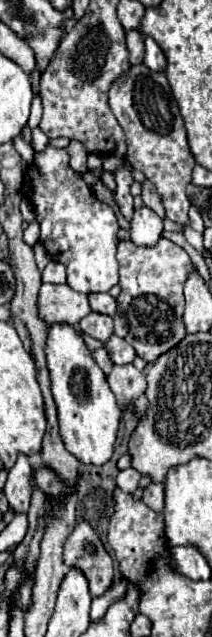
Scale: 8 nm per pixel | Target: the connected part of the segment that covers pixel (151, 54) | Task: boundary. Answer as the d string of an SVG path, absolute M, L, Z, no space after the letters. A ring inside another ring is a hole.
M141 32L141 36L143 36L143 42L145 42L145 60L143 60L143 64L151 72L163 72L165 66L167 66L167 60L165 60L161 48L157 46L157 42L151 36L147 36L143 32Z

